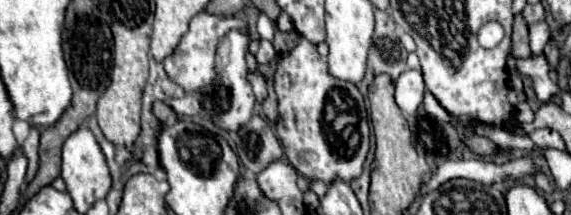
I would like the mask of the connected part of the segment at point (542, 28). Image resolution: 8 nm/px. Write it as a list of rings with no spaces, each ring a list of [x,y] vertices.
[[[537,21],[535,25],[529,27],[529,35],[531,35],[531,51],[533,55],[537,55],[543,51],[547,41],[551,39],[551,27],[547,21]]]

